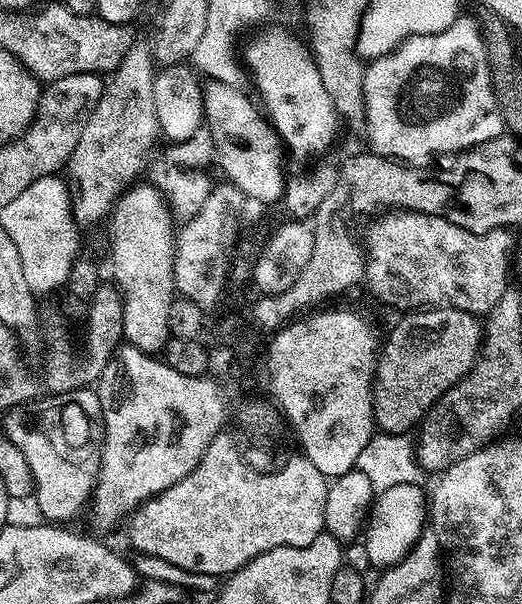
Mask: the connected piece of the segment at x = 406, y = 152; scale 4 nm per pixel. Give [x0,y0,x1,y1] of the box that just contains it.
[363,17,504,167]

